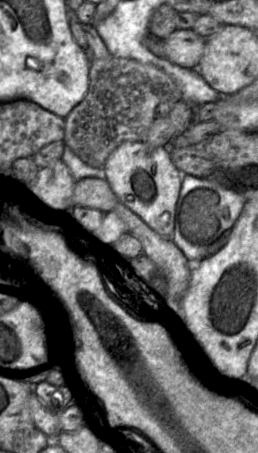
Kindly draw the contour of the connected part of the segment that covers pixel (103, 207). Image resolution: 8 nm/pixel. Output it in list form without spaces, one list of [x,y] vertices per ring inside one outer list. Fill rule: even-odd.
[[[86,177],[76,181],[72,204],[97,209],[103,213],[114,210],[120,201],[103,178]]]

